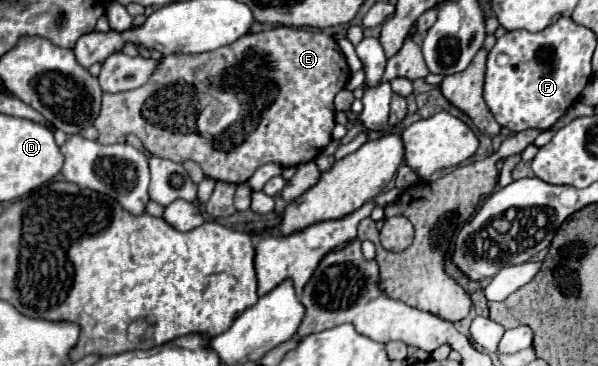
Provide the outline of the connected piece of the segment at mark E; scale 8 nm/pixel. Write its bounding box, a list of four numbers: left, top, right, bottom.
[94,27,350,185]

